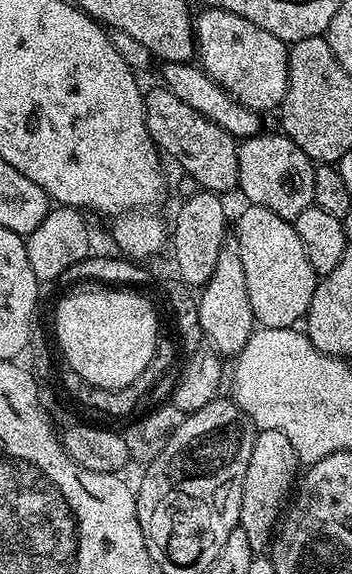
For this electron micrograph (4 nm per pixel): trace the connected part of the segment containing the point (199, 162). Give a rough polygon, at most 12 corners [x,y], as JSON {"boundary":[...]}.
{"boundary":[[156,85],[149,137],[202,190],[239,185],[235,136]]}

